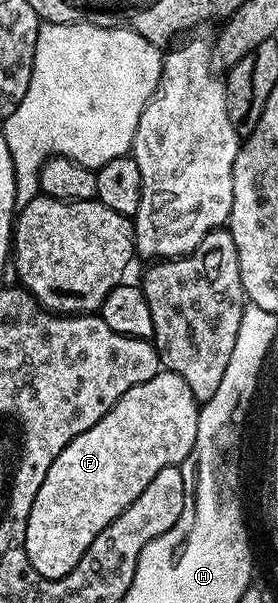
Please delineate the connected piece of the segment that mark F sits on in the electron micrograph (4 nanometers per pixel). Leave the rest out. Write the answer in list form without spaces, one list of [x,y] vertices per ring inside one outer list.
[[[162,370],[155,378],[131,386],[106,416],[101,416],[95,426],[75,437],[58,454],[55,462],[51,462],[51,470],[47,470],[47,478],[43,478],[43,486],[39,486],[35,494],[35,502],[31,502],[31,514],[27,514],[25,553],[39,575],[48,580],[61,580],[71,574],[79,558],[87,554],[87,546],[147,490],[147,482],[151,482],[159,470],[181,465],[183,458],[191,454],[191,446],[195,446],[198,407],[191,386],[187,386],[179,374]]]

